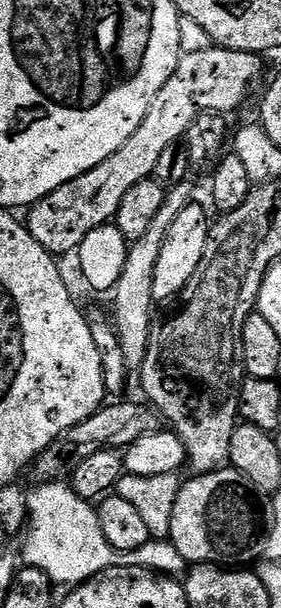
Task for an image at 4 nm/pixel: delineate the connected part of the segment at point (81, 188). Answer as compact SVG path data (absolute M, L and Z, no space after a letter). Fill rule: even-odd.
M216 45L199 53L182 54L175 73L167 77L167 85L155 93L155 101L151 101L139 129L135 129L135 133L131 133L131 137L127 137L107 161L95 165L95 169L75 177L75 181L67 185L59 185L59 189L28 208L27 226L31 237L35 237L35 241L39 241L39 245L54 257L72 256L83 245L87 233L116 220L124 195L134 185L139 185L139 181L153 178L155 164L159 162L163 149L184 140L198 113L230 113L244 103L249 90L261 79L261 61L261 55Z

